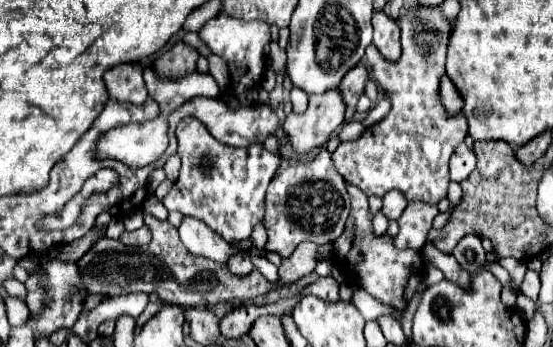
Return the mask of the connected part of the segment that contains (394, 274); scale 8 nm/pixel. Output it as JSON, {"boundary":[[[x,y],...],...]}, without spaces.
{"boundary":[[[349,185],[347,191],[351,197],[351,213],[343,235],[333,243],[335,247],[333,263],[345,265],[349,277],[357,279],[359,287],[363,287],[381,303],[391,305],[395,309],[405,309],[409,297],[415,295],[417,285],[421,283],[421,275],[425,273],[425,265],[421,259],[423,255],[413,249],[397,249],[389,235],[375,237],[371,233],[371,211],[367,205],[367,195],[353,185]]]}

